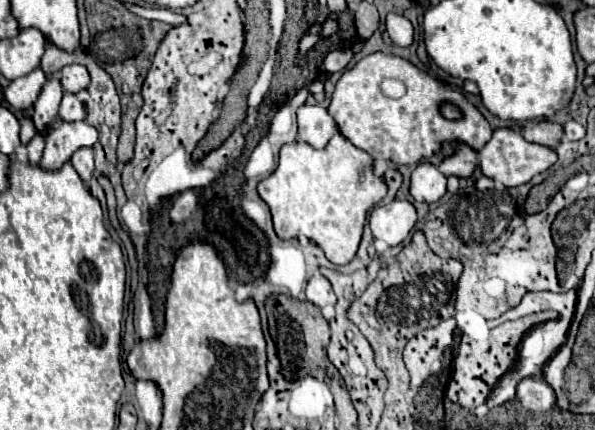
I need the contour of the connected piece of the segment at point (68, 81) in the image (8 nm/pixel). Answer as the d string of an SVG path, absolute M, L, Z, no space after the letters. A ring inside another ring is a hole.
M65 65L59 73L57 73L63 91L67 93L79 93L81 89L87 89L89 85L89 71L83 65Z

